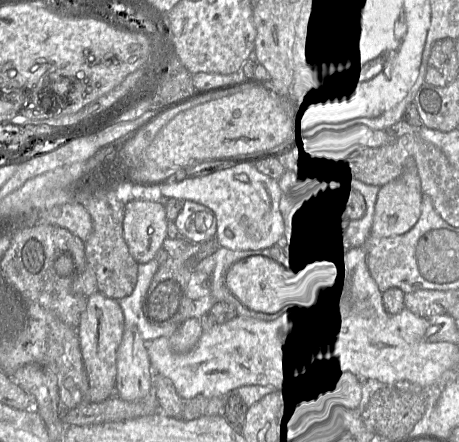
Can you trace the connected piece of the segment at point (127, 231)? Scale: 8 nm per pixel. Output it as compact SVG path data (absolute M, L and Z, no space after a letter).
M143 199L125 203L123 237L138 264L155 258L167 238L167 224L164 203Z

